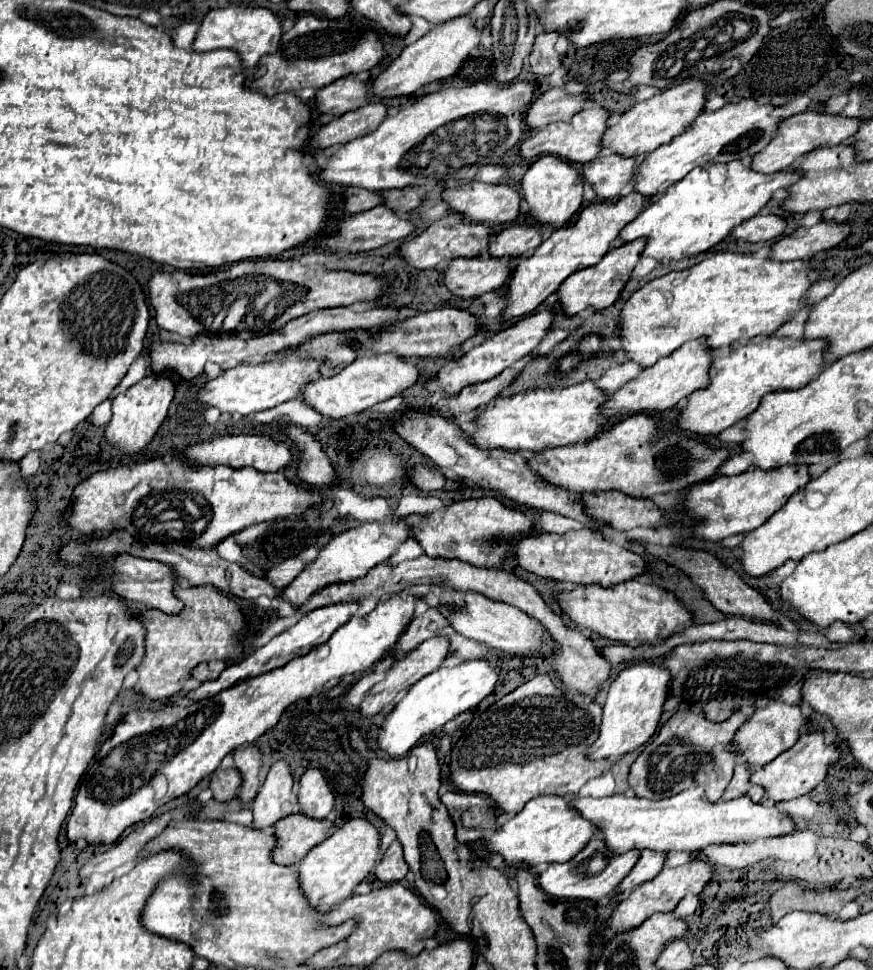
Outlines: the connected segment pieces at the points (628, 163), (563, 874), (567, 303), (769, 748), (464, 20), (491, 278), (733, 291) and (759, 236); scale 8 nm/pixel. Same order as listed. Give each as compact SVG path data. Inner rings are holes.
M606 152L600 154L596 160L584 164L582 176L586 182L594 186L596 194L602 200L610 200L618 196L632 182L632 174L636 174L636 166L640 166L640 158Z
M594 836L588 842L588 846L582 852L578 852L572 860L562 864L550 864L538 876L538 884L546 894L560 900L598 900L602 896L612 894L620 886L620 882L628 876L628 872L634 868L638 858L640 858L640 850L630 850L626 854L612 854L604 846L604 838Z
M638 238L638 240L632 240L628 244L622 244L618 248L612 248L604 258L602 262L594 264L594 266L588 266L584 270L578 270L574 272L572 276L568 276L564 280L564 284L560 286L560 302L564 306L564 312L568 316L574 316L574 314L580 314L584 308L588 306L594 306L596 310L602 310L602 308L608 308L610 304L616 302L616 298L620 296L622 288L626 286L626 282L630 280L632 272L634 272L634 266L638 264L640 256L642 256L642 250L646 246L646 238Z
M772 700L766 708L758 708L748 718L748 722L740 726L740 730L734 736L734 746L742 752L742 758L750 766L764 766L772 762L778 754L788 750L792 744L798 742L806 722L808 718L802 714L802 708L798 704L786 704L786 702Z
M458 16L444 24L438 24L434 30L424 34L420 40L412 42L402 50L402 54L374 80L372 90L380 98L390 96L412 96L420 86L452 76L460 64L470 56L474 48L480 46L482 34L486 28L478 28L470 16Z
M474 256L474 258L454 258L444 270L444 284L450 292L460 298L476 298L490 290L500 290L512 274L512 258L492 258L492 256Z
M716 252L714 256L702 260L692 268L670 272L648 282L630 296L620 316L622 350L628 352L630 360L640 362L642 366L652 366L656 360L680 348L686 340L694 340L700 336L708 336L708 346L716 350L722 346L730 346L732 342L752 340L758 334L772 334L806 306L804 298L814 284L808 274L808 260L776 262L772 258L756 258L754 254Z
M758 214L752 220L740 224L738 228L732 230L734 238L738 240L748 240L748 242L766 242L772 238L778 238L786 230L786 220L776 216L776 214Z

